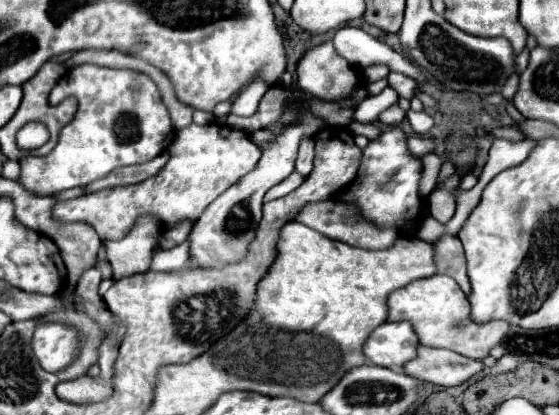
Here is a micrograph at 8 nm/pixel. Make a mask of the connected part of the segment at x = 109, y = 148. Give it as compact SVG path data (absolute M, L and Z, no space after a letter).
M82 64L72 68L56 86L58 98L74 96L78 100L78 110L60 130L58 144L48 156L20 160L20 184L40 196L84 186L120 166L144 164L168 148L168 134L170 144L174 140L174 126L160 90L142 72Z

